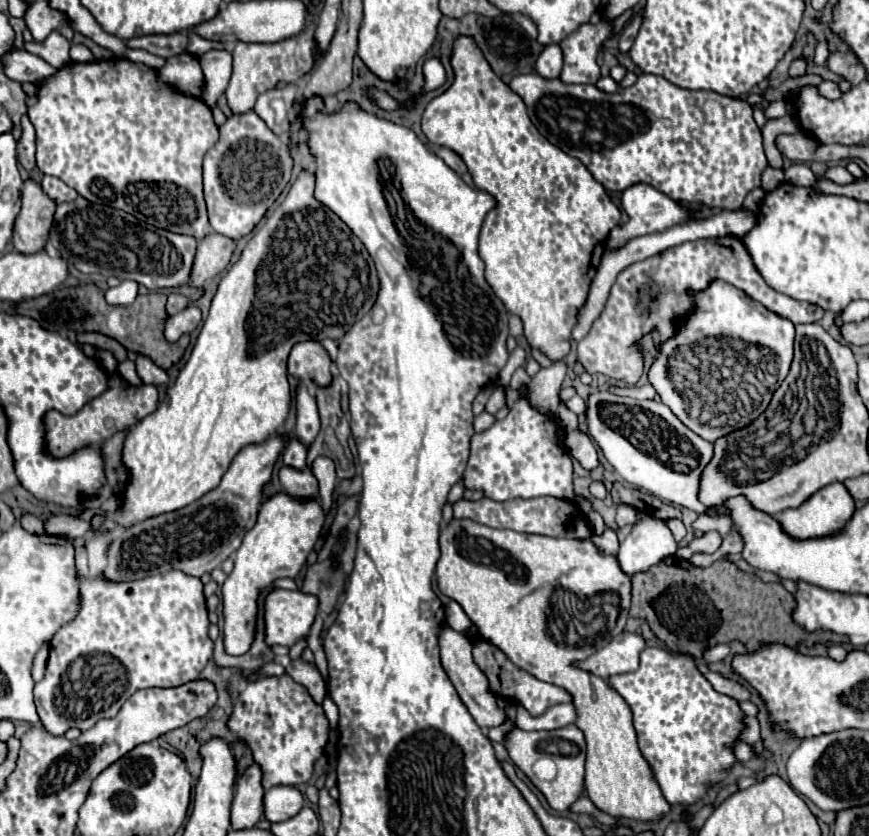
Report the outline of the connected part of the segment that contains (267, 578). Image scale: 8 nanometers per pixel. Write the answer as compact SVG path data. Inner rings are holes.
M281 491L261 503L257 523L245 533L241 547L235 551L235 567L223 583L223 633L225 651L229 655L245 653L253 641L257 595L261 587L271 585L279 577L297 577L319 539L323 523L325 513L319 499L297 499Z

